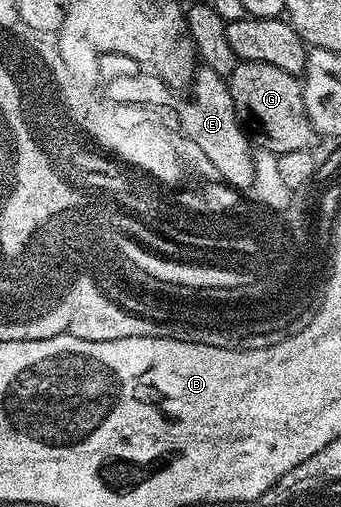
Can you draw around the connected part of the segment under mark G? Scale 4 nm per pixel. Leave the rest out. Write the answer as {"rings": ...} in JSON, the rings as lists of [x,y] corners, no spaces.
{"rings":[[[241,61],[226,80],[227,88],[232,93],[233,105],[236,106],[236,113],[245,124],[246,130],[253,136],[254,142],[259,142],[258,146],[262,150],[272,151],[273,154],[281,156],[285,153],[310,151],[318,144],[315,142],[320,142],[321,136],[309,121],[309,113],[305,109],[302,82],[296,76],[285,73],[285,69],[277,69],[277,65]]]}

